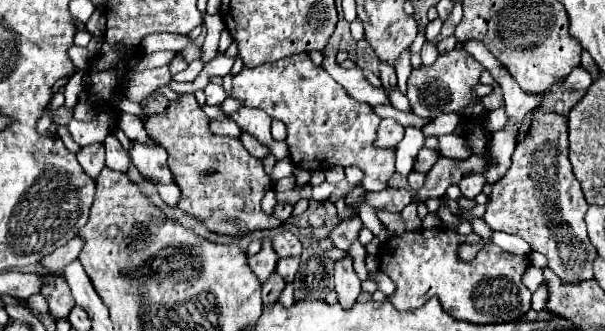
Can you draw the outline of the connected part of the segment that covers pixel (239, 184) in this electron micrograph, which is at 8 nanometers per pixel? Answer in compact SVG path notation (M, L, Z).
M182 94L180 102L170 102L170 108L146 120L144 128L168 150L168 166L182 190L178 208L202 222L208 232L246 236L254 230L280 226L274 216L264 214L260 208L262 196L272 186L262 160L254 158L240 140L212 134L208 116L198 106L194 94Z

